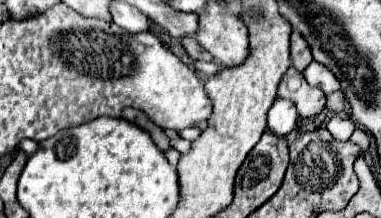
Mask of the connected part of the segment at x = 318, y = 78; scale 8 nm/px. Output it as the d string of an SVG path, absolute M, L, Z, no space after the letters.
M312 61L312 63L306 67L304 77L306 77L306 81L308 81L312 87L320 87L326 95L340 89L338 79L336 79L322 63L318 63L318 61Z

